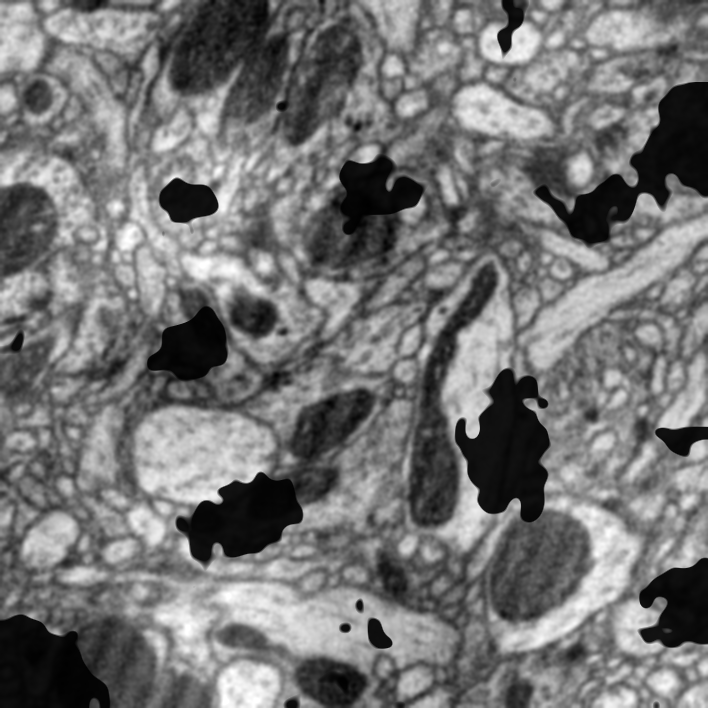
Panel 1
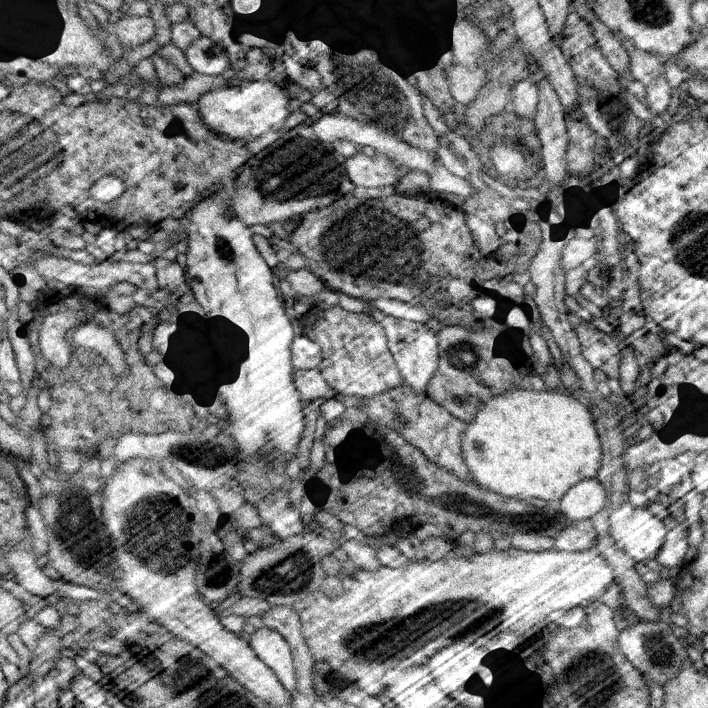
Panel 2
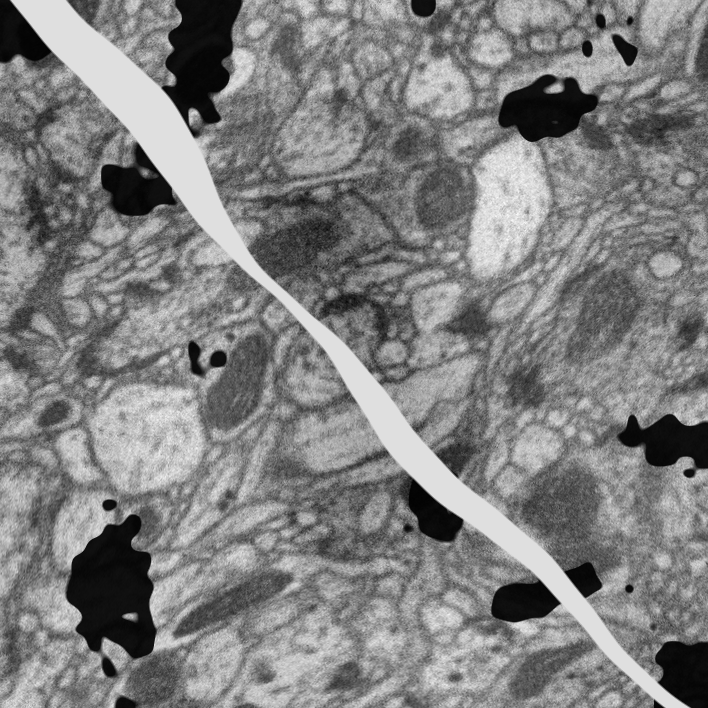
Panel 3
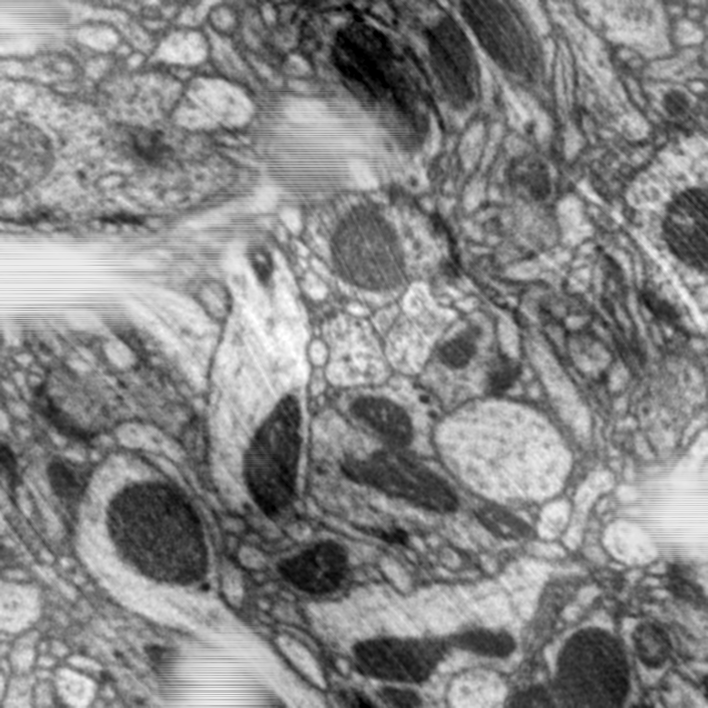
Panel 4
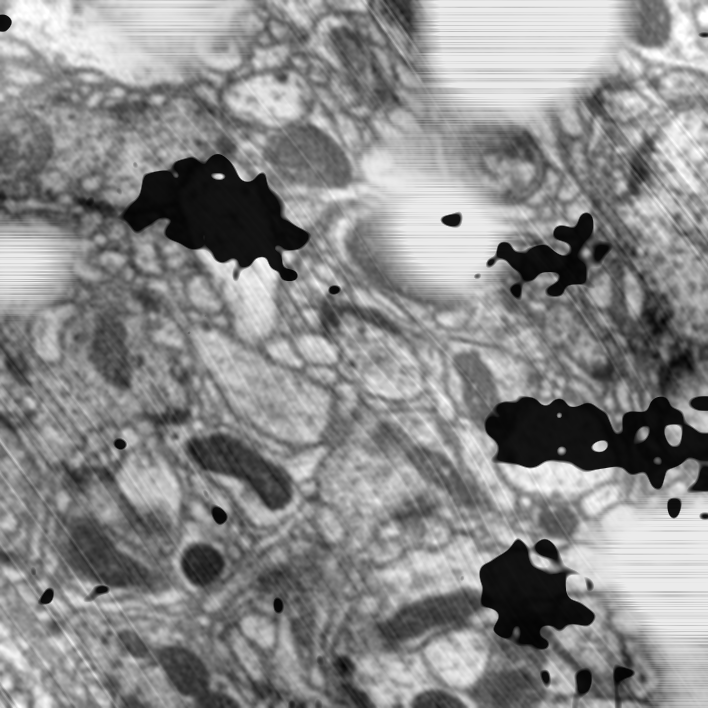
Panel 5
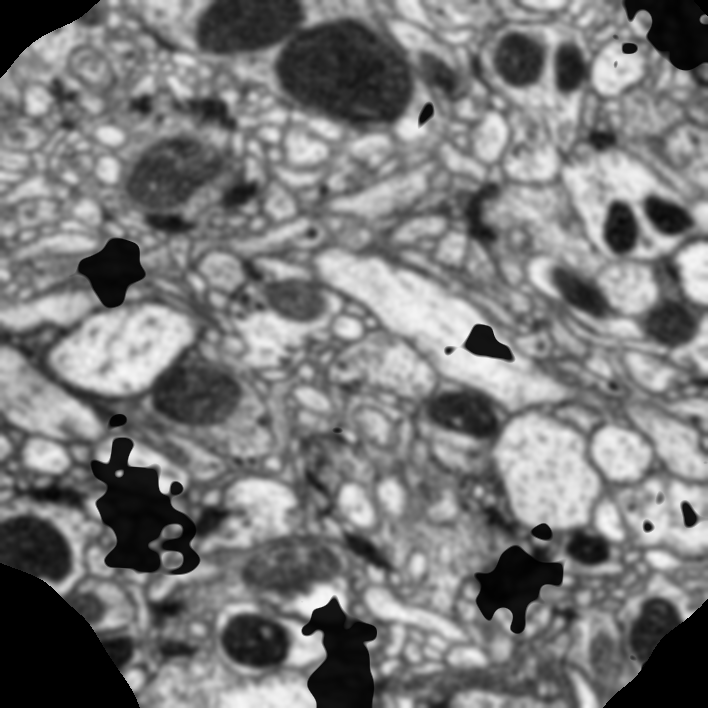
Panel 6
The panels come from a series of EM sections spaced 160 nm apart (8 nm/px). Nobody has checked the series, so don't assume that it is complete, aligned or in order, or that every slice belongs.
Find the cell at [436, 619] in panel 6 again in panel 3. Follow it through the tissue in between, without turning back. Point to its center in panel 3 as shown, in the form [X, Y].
[153, 226]

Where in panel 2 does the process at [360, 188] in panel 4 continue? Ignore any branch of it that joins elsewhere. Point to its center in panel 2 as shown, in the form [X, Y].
[376, 171]

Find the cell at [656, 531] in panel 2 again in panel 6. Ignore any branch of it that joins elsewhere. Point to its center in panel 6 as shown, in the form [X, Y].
[622, 454]

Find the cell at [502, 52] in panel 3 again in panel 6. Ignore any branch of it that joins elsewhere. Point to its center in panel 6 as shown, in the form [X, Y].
[40, 455]

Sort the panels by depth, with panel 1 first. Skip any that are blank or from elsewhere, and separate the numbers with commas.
1, 4, 2, 5, 3, 6

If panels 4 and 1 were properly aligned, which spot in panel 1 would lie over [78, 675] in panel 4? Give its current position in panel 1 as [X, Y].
[600, 700]

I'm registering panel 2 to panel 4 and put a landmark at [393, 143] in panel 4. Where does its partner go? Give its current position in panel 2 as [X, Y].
[387, 145]

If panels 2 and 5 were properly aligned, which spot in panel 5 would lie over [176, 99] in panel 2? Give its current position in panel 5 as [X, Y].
[178, 91]

